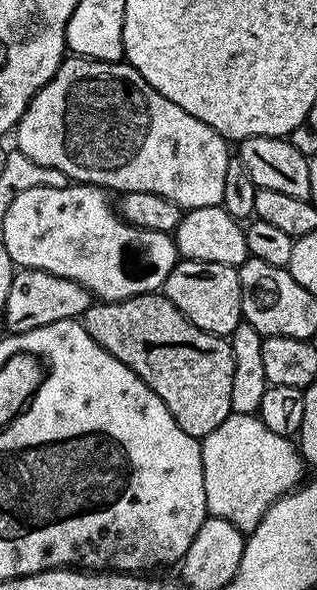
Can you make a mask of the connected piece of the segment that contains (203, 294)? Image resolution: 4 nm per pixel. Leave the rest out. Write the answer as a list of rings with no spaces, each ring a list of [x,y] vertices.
[[[178,260],[171,275],[167,275],[163,292],[191,323],[195,323],[195,327],[214,333],[216,337],[228,338],[235,331],[235,327],[243,324],[241,284],[237,269],[232,265]]]

